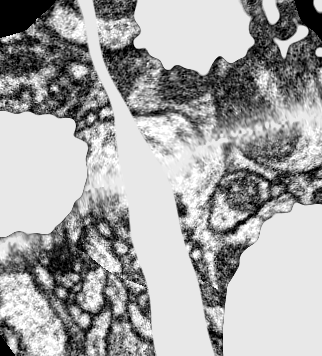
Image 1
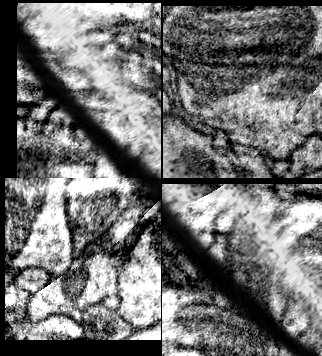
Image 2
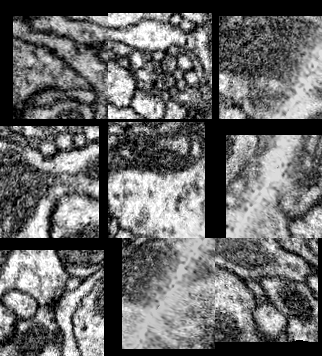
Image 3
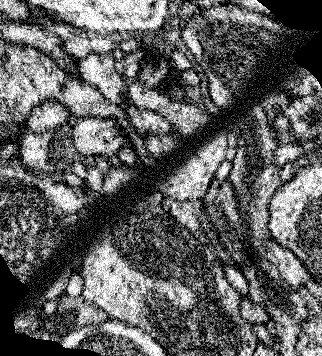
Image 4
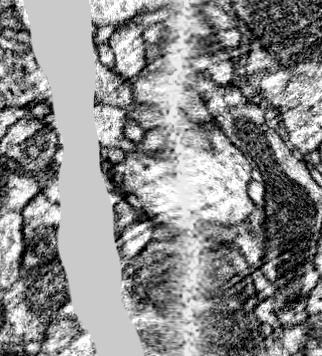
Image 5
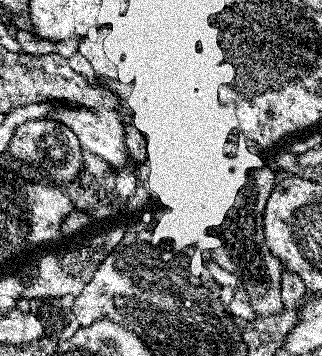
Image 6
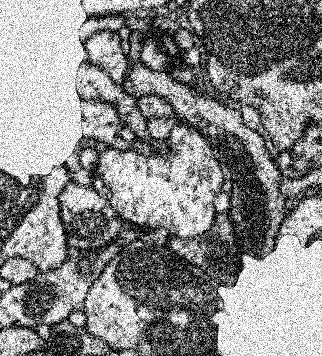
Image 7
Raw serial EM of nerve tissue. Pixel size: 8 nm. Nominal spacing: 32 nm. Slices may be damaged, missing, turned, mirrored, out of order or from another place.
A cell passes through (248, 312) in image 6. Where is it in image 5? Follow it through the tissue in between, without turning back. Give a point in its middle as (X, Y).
(265, 311)

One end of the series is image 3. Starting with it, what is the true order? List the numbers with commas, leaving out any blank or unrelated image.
3, 1, 4, 7, 2, 5, 6

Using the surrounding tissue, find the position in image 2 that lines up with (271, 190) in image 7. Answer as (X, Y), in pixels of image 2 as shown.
(260, 195)

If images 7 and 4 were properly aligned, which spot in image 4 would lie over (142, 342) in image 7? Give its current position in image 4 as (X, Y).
(135, 311)

